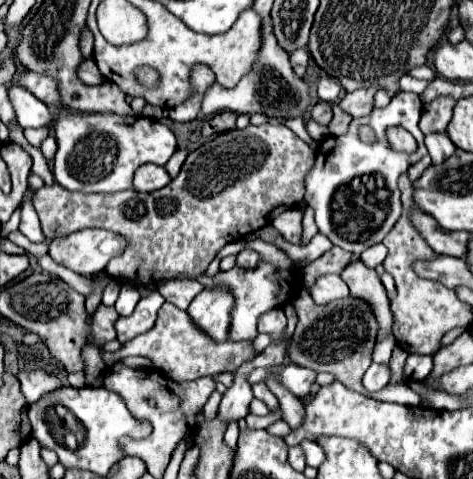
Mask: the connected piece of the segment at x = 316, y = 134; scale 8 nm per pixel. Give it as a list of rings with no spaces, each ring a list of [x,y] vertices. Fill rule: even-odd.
[[[309,120],[307,122],[307,132],[311,134],[311,138],[313,140],[323,140],[327,134],[329,134],[329,130],[327,130],[327,126],[321,126],[321,124],[317,124],[317,122],[313,122],[313,120]]]

